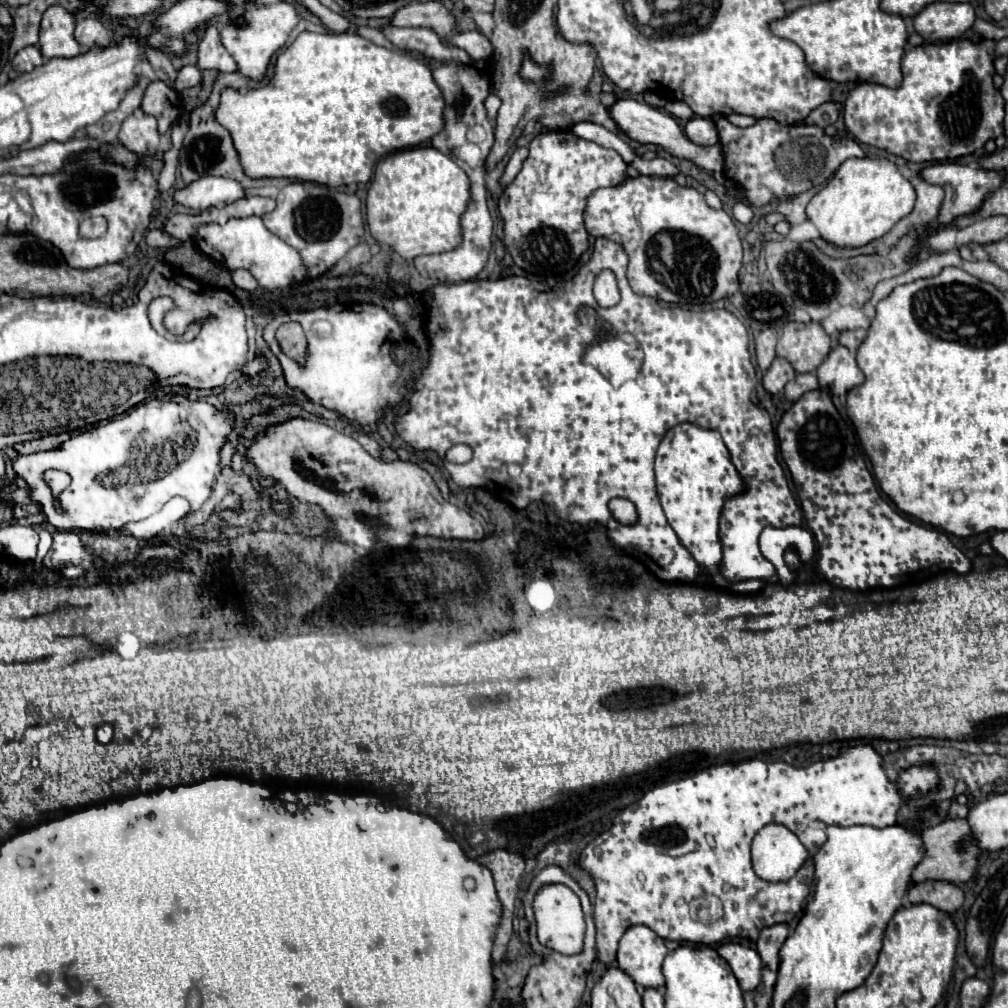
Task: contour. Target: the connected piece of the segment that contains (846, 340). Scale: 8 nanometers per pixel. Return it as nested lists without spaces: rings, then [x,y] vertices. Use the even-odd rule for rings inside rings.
[[[856,328],[856,330],[844,330],[842,334],[840,334],[840,344],[842,346],[846,346],[852,354],[858,350],[858,346],[862,344],[862,340],[866,338],[866,330],[862,330],[862,328]]]

